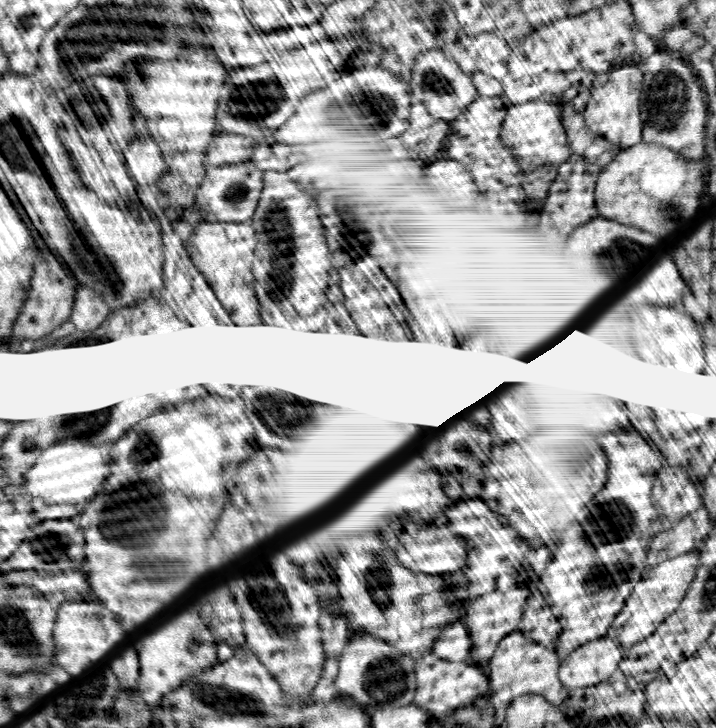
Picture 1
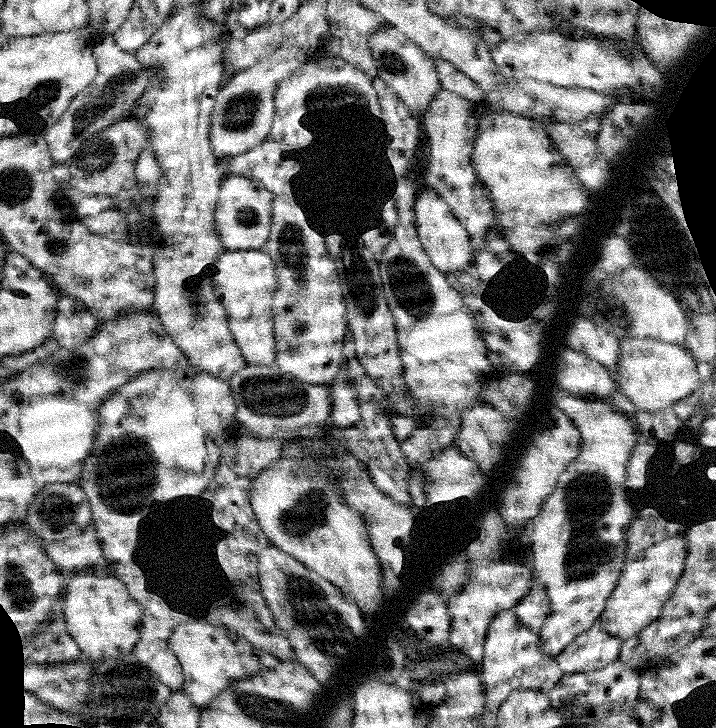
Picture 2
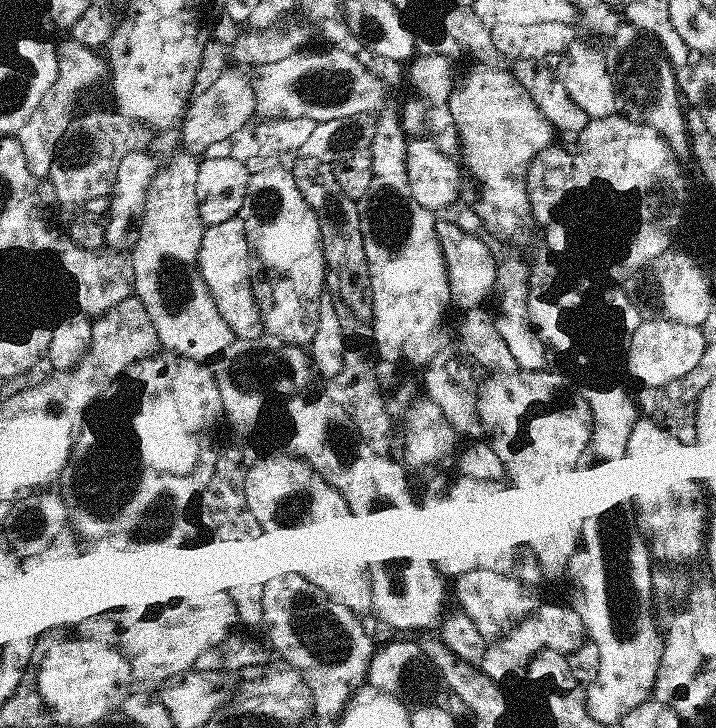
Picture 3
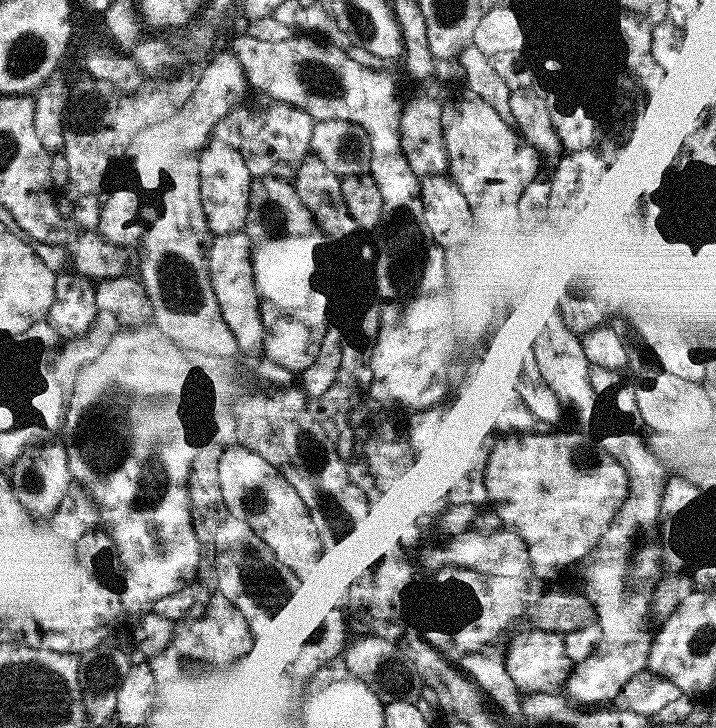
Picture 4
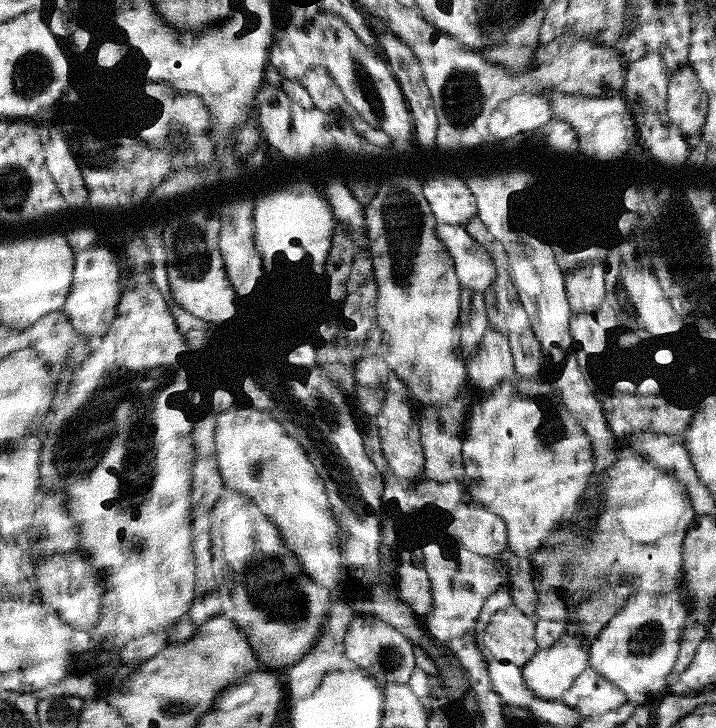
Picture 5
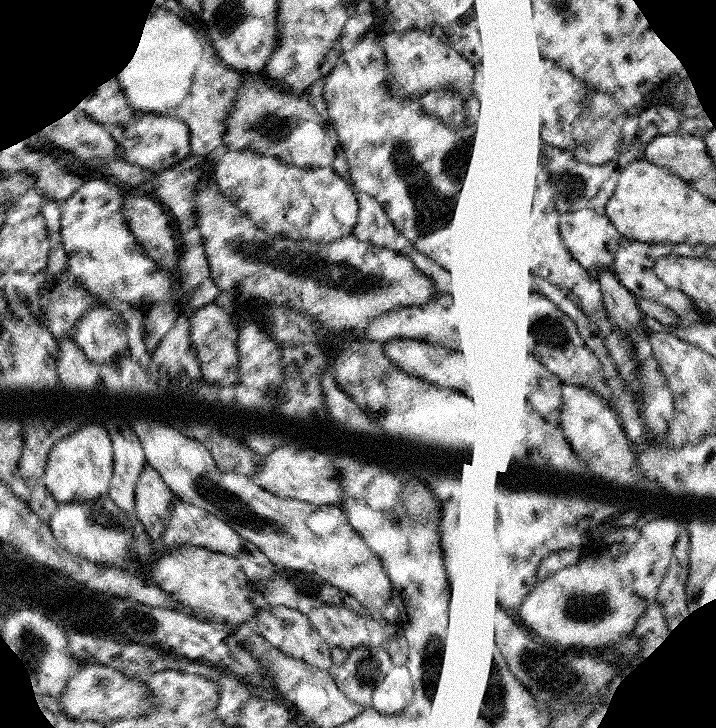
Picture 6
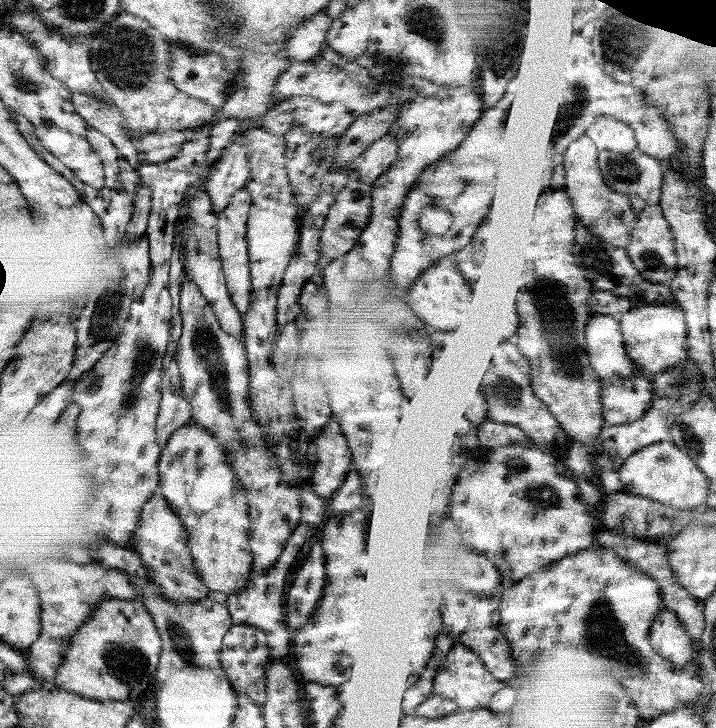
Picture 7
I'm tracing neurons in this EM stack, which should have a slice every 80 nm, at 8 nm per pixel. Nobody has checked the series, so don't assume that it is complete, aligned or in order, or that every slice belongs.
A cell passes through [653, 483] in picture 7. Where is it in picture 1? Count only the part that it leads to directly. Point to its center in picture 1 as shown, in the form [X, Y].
[666, 345]

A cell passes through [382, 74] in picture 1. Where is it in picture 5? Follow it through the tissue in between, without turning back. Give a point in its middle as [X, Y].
[421, 297]

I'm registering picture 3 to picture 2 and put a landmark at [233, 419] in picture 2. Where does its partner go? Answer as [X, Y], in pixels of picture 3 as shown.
[226, 404]

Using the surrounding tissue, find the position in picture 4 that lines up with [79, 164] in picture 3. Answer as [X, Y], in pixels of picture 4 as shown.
[88, 130]

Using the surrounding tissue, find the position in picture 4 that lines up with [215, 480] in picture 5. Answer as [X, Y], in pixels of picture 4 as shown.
[218, 508]

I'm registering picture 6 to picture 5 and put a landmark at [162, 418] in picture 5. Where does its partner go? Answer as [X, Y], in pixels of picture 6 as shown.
[404, 200]

